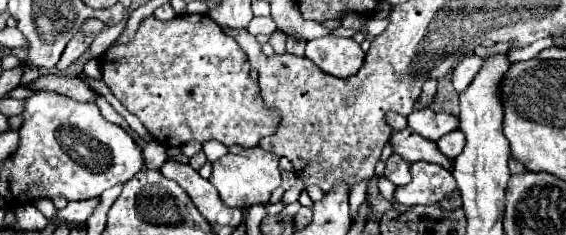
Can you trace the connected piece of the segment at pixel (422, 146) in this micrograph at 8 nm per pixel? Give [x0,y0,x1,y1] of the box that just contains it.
[390,128,454,172]

